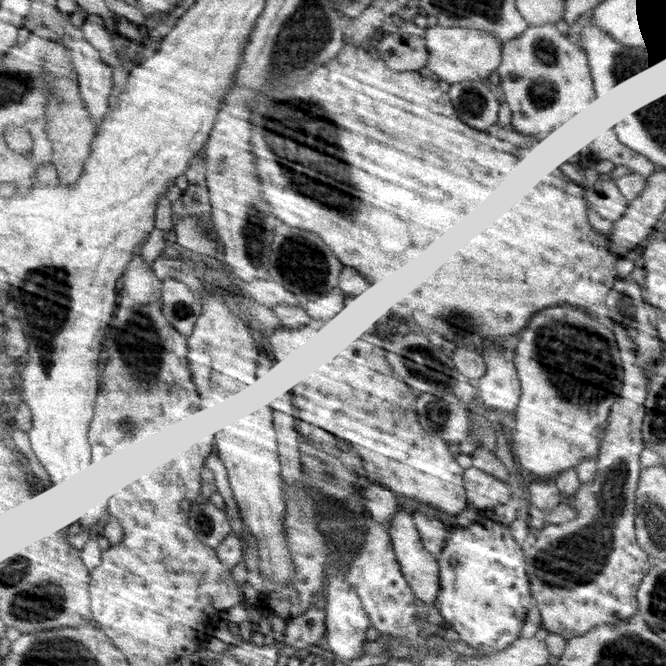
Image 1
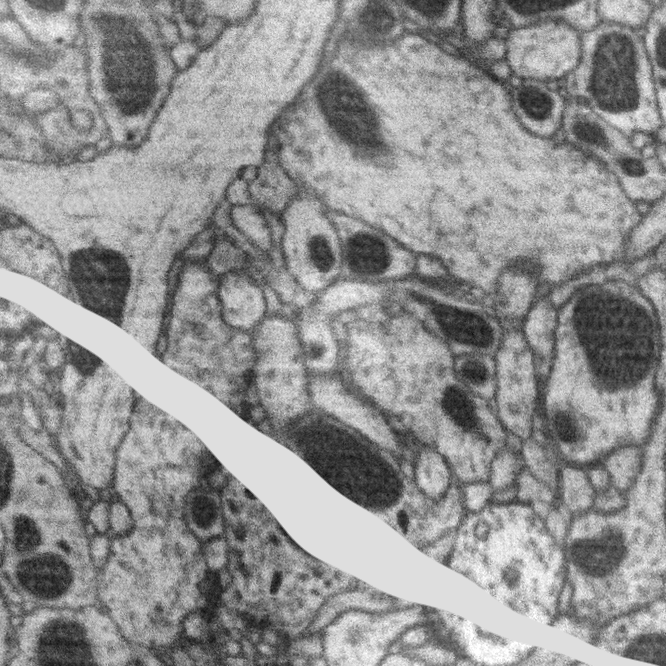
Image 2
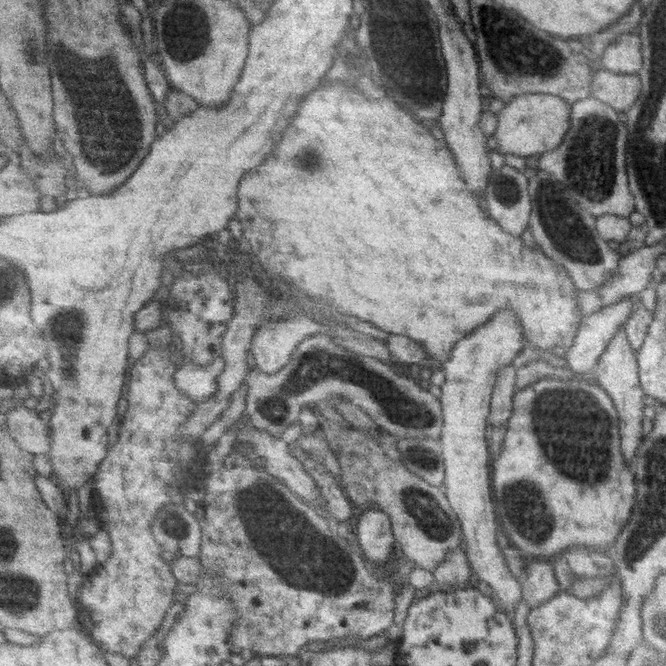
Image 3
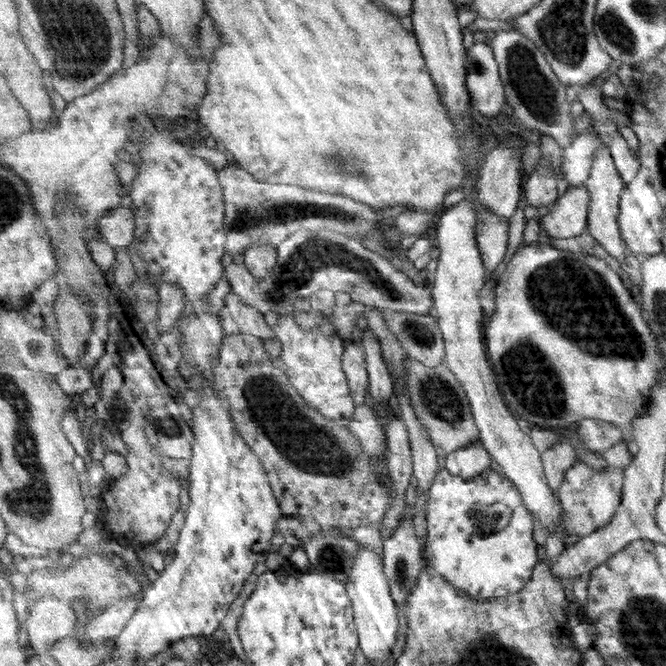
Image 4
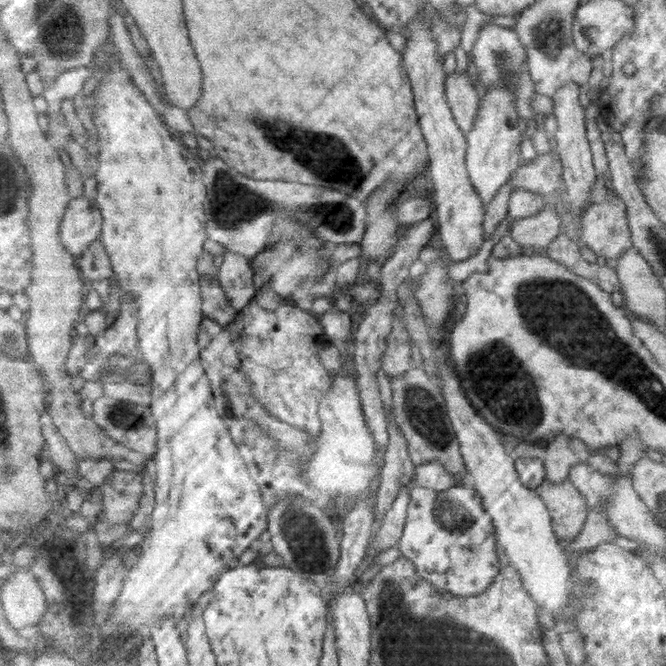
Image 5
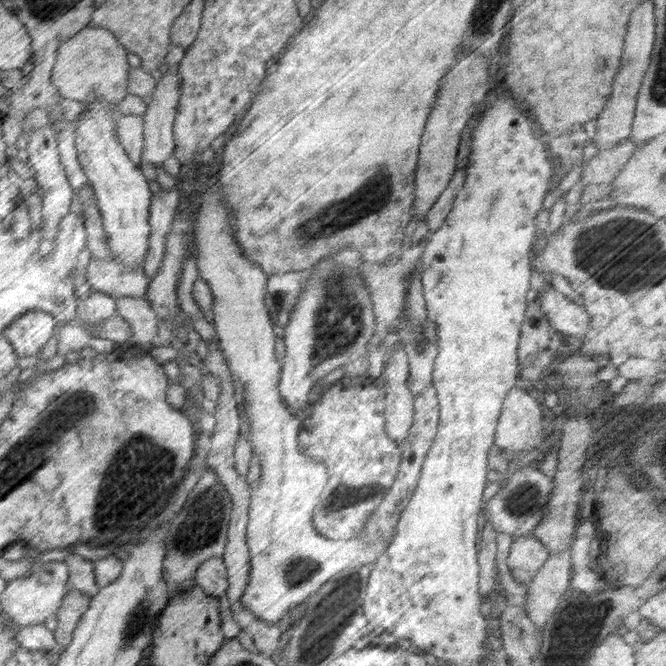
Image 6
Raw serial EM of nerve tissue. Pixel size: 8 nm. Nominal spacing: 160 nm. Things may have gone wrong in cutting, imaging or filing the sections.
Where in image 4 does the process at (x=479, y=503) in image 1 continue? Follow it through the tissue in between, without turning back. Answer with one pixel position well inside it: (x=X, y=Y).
(x=470, y=462)

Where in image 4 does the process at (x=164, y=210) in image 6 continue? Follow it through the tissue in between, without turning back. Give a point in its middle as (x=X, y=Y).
(x=484, y=81)

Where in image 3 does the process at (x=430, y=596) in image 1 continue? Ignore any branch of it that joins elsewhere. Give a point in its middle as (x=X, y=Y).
(x=375, y=532)

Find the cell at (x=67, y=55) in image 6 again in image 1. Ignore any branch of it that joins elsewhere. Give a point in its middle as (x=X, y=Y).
(x=456, y=54)

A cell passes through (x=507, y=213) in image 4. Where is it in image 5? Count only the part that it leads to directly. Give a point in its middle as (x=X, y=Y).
(x=494, y=146)

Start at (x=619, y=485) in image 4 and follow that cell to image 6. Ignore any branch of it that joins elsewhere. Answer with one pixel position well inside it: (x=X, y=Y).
(x=73, y=605)

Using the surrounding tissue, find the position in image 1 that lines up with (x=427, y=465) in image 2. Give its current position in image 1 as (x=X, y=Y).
(x=386, y=504)

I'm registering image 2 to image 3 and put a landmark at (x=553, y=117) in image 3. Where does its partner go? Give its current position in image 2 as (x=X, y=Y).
(x=573, y=36)

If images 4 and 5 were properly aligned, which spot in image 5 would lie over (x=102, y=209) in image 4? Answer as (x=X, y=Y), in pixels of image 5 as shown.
(x=84, y=202)

